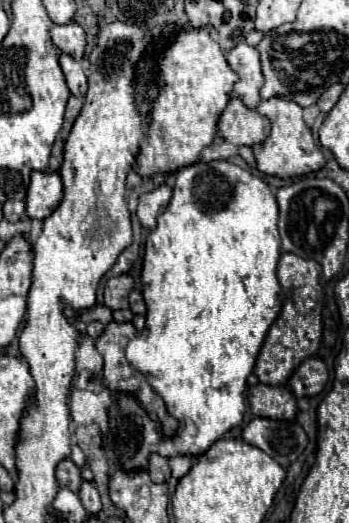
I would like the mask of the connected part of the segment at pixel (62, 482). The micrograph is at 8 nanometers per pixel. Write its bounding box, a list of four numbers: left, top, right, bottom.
[56,459,82,493]

